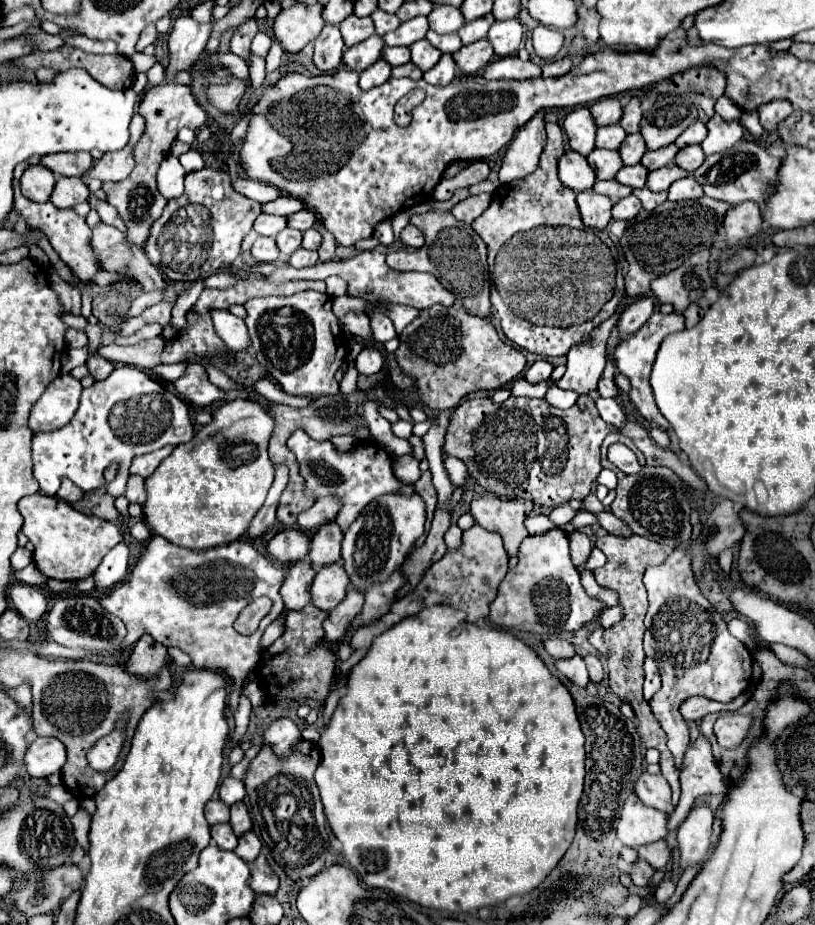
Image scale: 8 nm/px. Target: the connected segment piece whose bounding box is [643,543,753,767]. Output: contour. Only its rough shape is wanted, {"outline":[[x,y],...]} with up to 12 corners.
{"outline":[[685,543],[649,567],[645,653],[663,687],[649,705],[677,767],[679,705],[729,703],[753,655],[693,581]]}

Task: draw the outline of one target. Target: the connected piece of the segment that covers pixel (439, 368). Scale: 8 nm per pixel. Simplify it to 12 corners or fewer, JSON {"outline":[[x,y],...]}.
{"outline":[[433,305],[395,351],[417,395],[451,409],[511,383],[525,355],[487,319]]}

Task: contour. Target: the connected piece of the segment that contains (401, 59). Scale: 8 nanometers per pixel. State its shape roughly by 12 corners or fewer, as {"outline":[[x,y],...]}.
{"outline":[[383,47],[381,57],[389,65],[411,59],[409,47]]}

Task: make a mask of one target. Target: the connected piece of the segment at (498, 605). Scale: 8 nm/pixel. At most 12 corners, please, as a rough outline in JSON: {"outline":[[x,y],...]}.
{"outline":[[561,529],[521,543],[489,605],[505,629],[579,631],[589,597]]}

